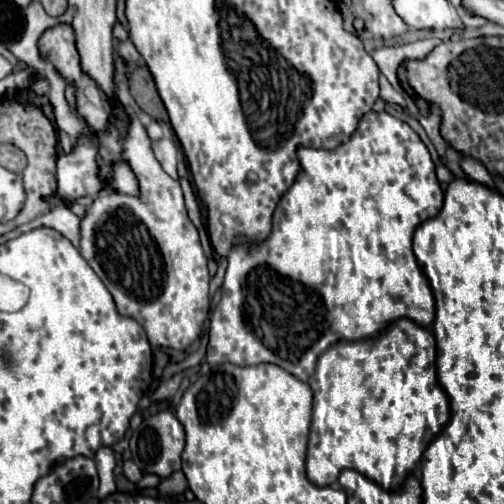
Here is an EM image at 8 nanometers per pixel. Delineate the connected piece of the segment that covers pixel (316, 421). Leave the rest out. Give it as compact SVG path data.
M405 318L387 326L377 338L359 342L341 340L327 348L317 360L315 374L309 378L313 390L313 420L307 448L307 478L317 486L331 486L343 468L355 468L381 488L387 488L387 492L395 492L395 484L401 488L403 480L421 462L427 444L439 436L451 416L449 398L437 380L435 356L435 336Z

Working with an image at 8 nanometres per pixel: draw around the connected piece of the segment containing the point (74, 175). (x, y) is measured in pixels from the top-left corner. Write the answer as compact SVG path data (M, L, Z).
M81 138L73 154L63 154L57 160L57 194L65 202L79 196L95 196L103 184L97 178L97 138Z

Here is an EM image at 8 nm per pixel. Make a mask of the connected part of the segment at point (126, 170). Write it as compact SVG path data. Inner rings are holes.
M115 164L111 186L123 194L137 194L137 180L127 164Z

